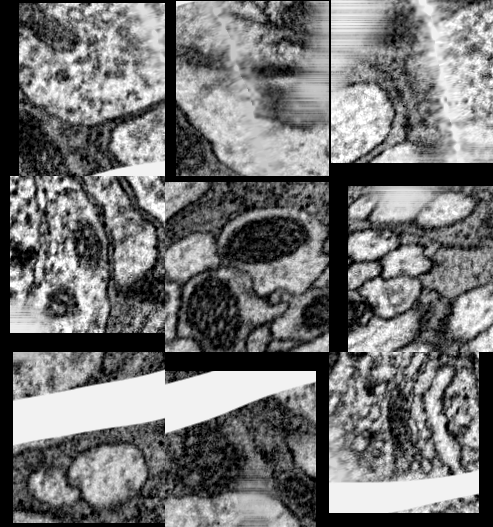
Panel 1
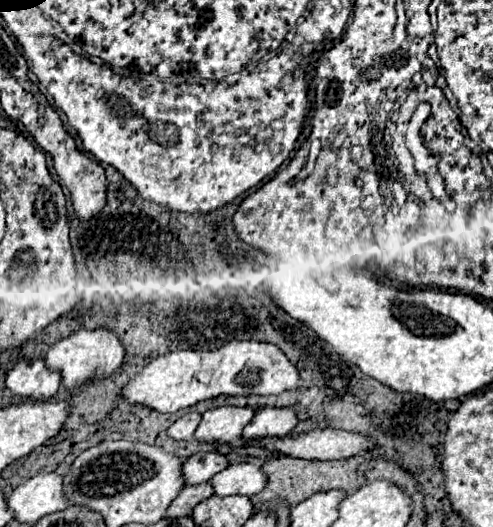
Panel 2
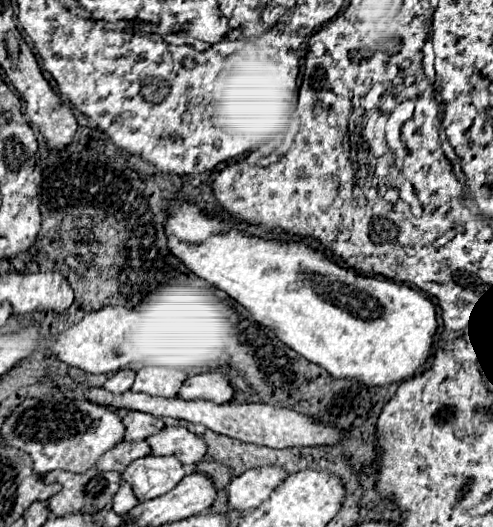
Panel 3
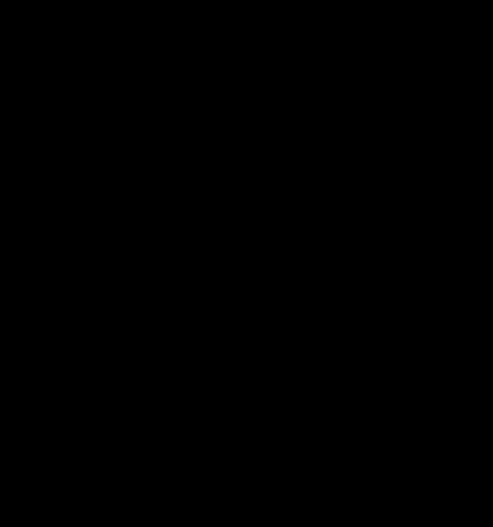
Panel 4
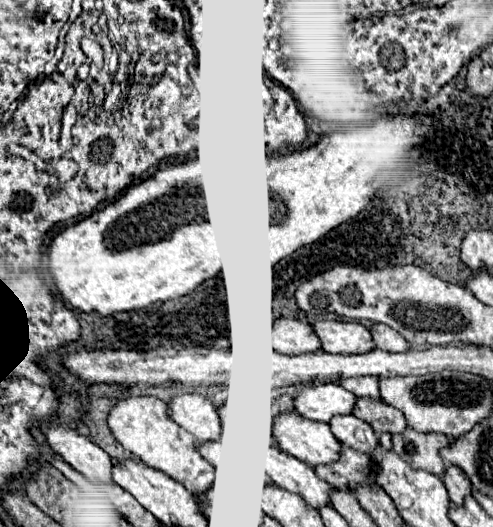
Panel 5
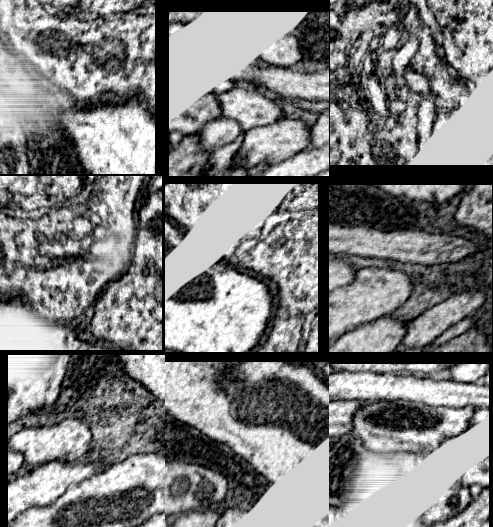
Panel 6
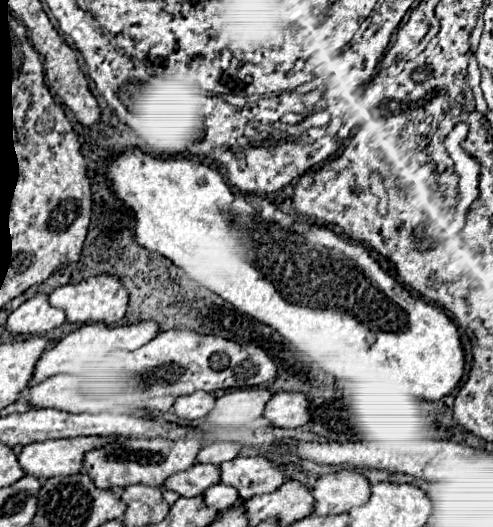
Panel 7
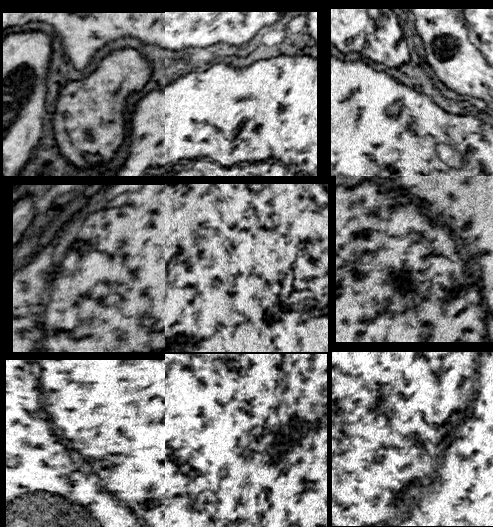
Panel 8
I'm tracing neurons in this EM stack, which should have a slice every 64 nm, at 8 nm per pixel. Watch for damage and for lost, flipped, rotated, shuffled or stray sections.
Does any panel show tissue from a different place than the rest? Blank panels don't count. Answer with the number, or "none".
8

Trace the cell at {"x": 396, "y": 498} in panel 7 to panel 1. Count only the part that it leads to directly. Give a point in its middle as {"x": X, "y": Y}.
{"x": 354, "y": 122}

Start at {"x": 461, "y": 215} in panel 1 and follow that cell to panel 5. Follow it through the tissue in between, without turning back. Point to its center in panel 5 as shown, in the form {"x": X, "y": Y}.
{"x": 288, "y": 337}

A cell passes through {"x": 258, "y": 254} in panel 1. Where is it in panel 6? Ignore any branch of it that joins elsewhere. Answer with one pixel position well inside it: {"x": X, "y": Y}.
{"x": 393, "y": 426}

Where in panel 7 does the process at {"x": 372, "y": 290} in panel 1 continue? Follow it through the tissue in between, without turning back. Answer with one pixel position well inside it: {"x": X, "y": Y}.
{"x": 220, "y": 496}

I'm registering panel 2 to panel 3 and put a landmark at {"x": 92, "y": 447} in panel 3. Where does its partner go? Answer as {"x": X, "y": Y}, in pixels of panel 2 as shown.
{"x": 163, "y": 493}

